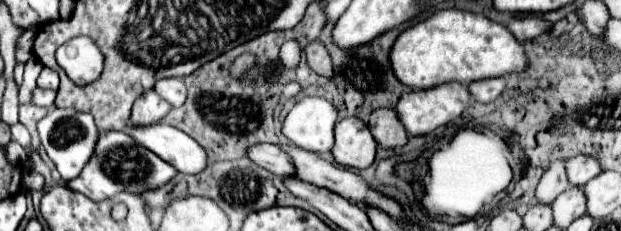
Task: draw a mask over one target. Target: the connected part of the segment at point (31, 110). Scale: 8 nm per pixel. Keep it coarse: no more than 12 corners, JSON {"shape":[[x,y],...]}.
{"shape":[[21,105],[19,121],[31,133],[33,151],[41,145],[37,123],[49,111],[37,105]]}

